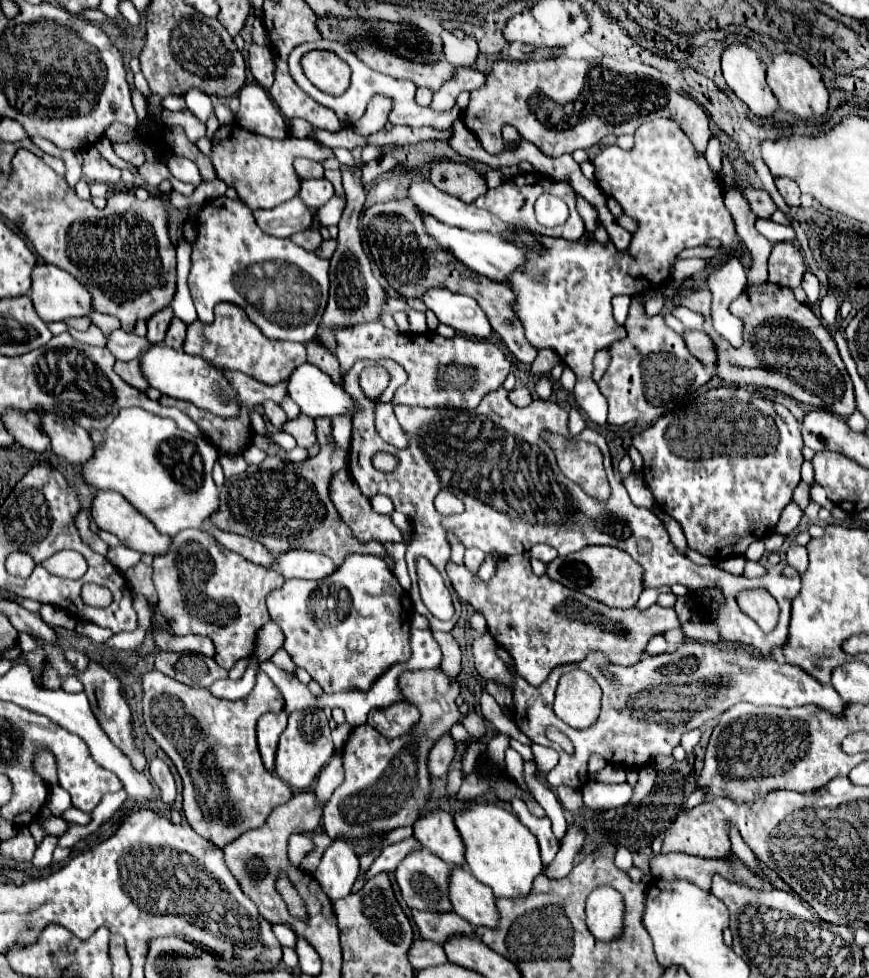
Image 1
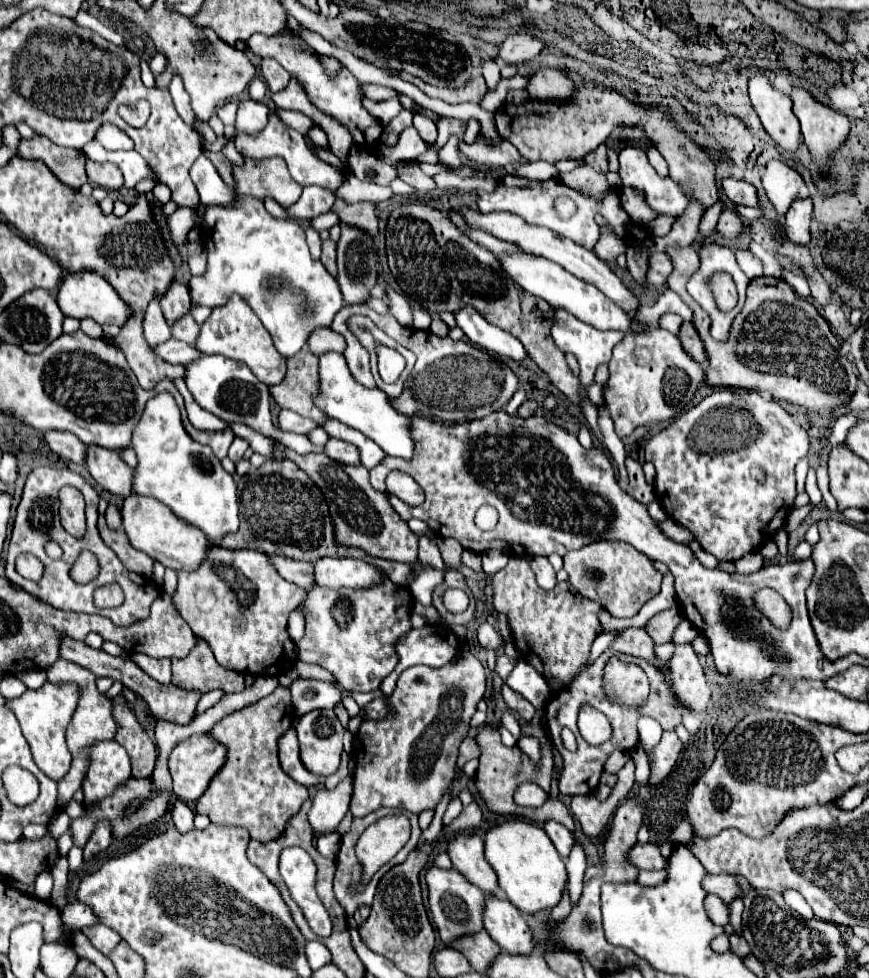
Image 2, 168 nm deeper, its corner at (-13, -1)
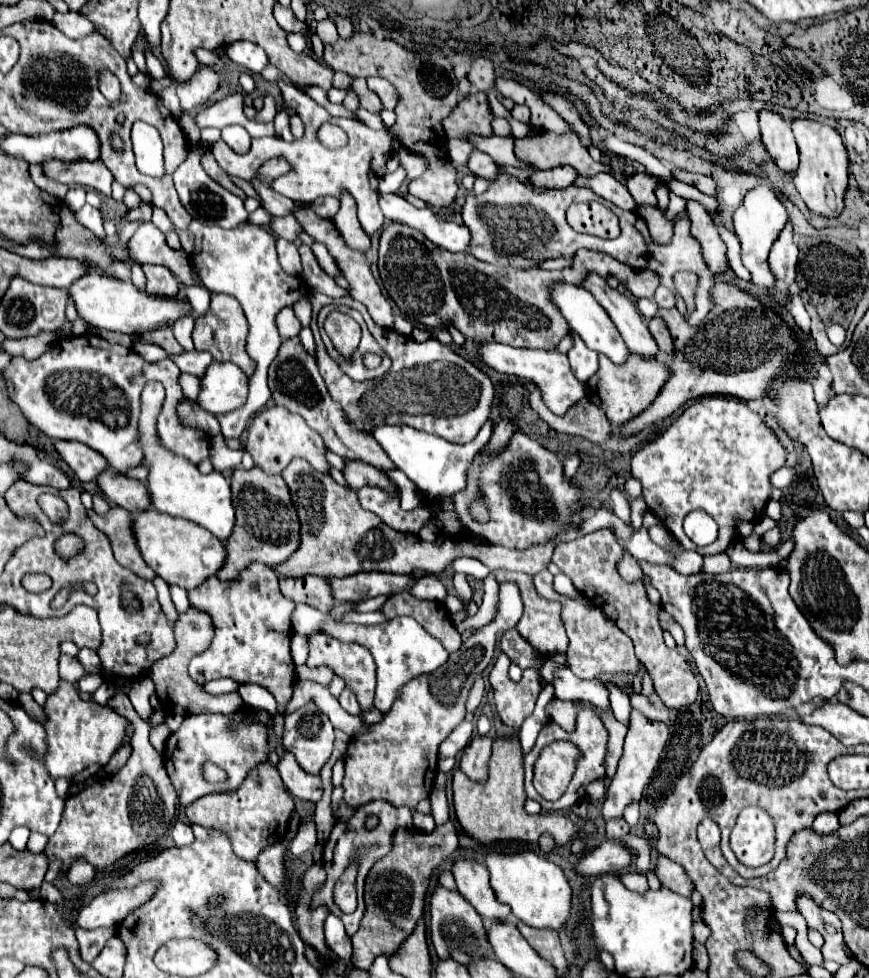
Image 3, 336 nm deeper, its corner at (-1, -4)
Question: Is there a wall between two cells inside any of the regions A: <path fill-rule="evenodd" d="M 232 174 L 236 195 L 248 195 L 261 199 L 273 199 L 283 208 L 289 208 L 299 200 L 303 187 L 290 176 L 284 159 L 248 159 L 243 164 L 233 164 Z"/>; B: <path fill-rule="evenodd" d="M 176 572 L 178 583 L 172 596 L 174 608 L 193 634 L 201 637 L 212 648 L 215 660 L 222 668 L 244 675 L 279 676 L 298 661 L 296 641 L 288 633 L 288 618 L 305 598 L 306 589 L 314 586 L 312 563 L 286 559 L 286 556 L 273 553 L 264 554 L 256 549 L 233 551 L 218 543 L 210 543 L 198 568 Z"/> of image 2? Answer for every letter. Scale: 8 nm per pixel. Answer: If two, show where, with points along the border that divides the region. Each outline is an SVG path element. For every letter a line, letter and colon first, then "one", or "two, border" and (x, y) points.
A: one
B: two, border (266, 554), (267, 560), (286, 580), (305, 589)

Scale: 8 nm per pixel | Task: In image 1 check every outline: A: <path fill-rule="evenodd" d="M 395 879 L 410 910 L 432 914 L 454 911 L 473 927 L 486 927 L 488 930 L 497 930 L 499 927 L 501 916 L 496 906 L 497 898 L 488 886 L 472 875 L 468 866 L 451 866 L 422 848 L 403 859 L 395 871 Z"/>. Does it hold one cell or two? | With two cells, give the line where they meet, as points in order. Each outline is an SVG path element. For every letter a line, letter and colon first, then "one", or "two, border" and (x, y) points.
A: two, border (452, 866), (448, 894), (453, 910)

